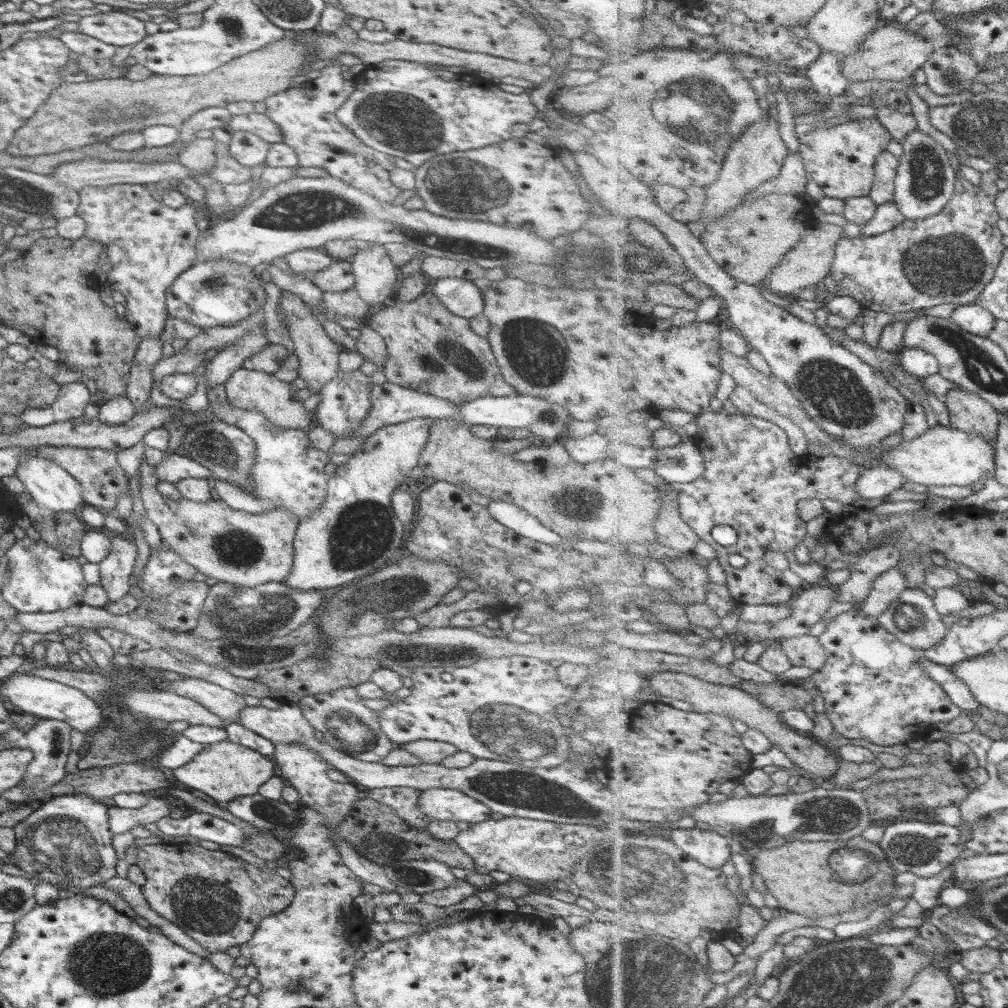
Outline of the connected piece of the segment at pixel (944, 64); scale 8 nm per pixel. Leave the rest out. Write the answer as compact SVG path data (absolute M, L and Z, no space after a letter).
M943 44L931 53L922 70L928 88L941 96L959 94L971 88L973 80L982 69L970 52L961 52L960 47Z

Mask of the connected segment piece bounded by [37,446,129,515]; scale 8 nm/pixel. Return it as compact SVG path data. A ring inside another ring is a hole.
M39 446L37 447L37 455L54 462L59 468L66 470L67 474L70 474L71 478L74 478L79 485L79 494L81 494L84 505L93 506L103 515L114 513L119 494L129 488L123 469L115 461L116 454L111 450Z

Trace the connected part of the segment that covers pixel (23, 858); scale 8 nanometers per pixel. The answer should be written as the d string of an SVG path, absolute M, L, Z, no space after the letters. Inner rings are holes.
M86 794L53 796L53 799L36 805L35 811L14 825L15 850L2 858L2 862L43 879L43 884L64 884L81 891L101 886L101 883L116 877L118 861L111 846L107 809Z

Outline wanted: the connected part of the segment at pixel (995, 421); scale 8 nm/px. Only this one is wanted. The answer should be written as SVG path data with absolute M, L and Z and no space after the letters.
M949 390L945 404L950 411L951 427L966 431L967 434L979 434L992 445L998 441L999 412L986 399L969 390Z

